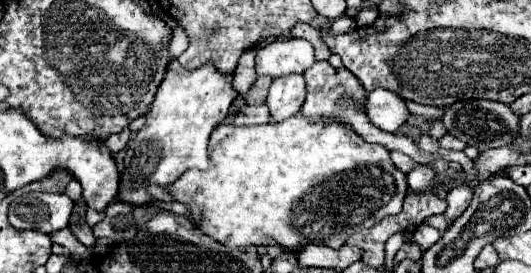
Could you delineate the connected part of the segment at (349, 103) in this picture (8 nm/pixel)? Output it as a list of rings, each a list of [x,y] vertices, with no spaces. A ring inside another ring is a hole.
[[[321,61],[321,63],[315,63],[311,69],[307,69],[305,73],[305,81],[307,81],[307,99],[303,103],[303,109],[301,113],[305,117],[309,117],[311,121],[321,121],[321,119],[333,119],[337,123],[345,123],[345,125],[351,125],[355,129],[357,135],[361,135],[365,141],[369,143],[379,143],[383,147],[387,147],[389,151],[393,149],[399,149],[403,151],[405,155],[411,155],[415,161],[419,164],[430,163],[435,156],[422,151],[409,139],[409,137],[403,137],[403,135],[393,135],[393,133],[387,133],[387,131],[381,131],[379,127],[375,127],[369,117],[367,117],[367,109],[365,109],[365,103],[367,103],[367,91],[365,87],[357,81],[357,77],[347,71],[345,67],[331,67],[327,61]]]

